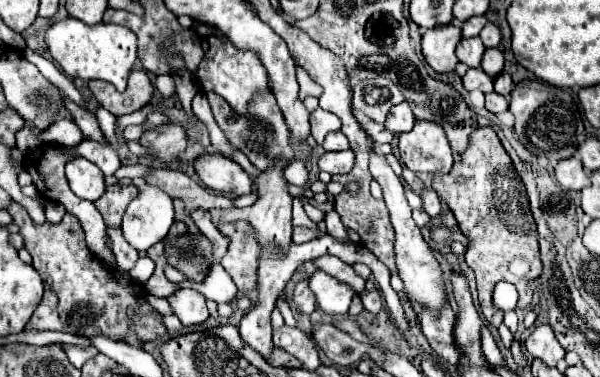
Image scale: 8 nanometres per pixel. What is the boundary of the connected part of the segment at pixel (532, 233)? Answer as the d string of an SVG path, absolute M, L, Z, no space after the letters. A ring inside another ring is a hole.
M486 126L474 130L470 136L468 148L460 154L458 162L454 162L452 172L444 174L437 172L432 180L432 188L436 190L438 198L448 204L452 210L458 228L468 238L468 250L466 250L466 264L474 270L476 282L478 282L478 300L482 316L494 324L500 326L502 314L492 306L492 290L494 286L504 280L516 286L520 300L518 306L530 306L532 302L532 288L530 280L538 278L542 274L542 262L540 262L540 246L538 246L538 232L536 222L530 212L530 202L526 188L504 150L498 134ZM456 176L464 176L464 184L456 184Z

